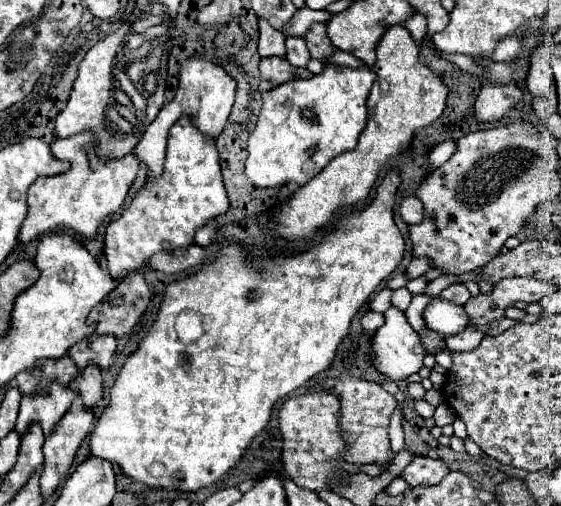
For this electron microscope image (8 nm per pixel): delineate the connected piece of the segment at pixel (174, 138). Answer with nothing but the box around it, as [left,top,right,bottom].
[104,117,230,281]

